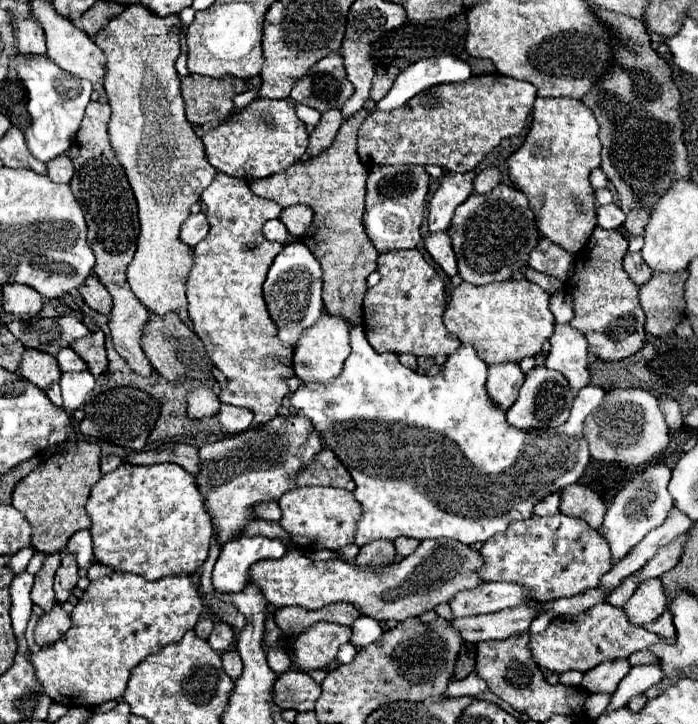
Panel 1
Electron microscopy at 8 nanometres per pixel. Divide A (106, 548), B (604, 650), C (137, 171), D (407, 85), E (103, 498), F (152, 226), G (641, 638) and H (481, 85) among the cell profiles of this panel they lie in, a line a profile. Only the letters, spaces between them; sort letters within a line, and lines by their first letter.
A E
B G
C F
D
H

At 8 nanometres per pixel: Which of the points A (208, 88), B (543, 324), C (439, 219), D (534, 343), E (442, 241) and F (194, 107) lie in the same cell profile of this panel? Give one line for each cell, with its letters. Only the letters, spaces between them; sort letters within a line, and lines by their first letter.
A F
B D
C
E

